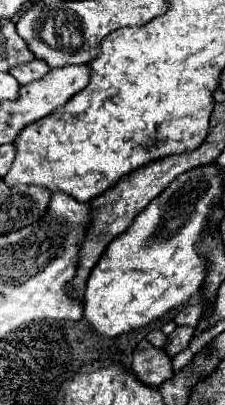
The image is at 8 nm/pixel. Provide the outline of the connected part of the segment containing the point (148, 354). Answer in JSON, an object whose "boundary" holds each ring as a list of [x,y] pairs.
{"boundary":[[[146,339],[140,341],[132,353],[132,373],[138,377],[140,383],[158,387],[172,377],[172,363],[170,357],[162,351],[152,347]]]}

